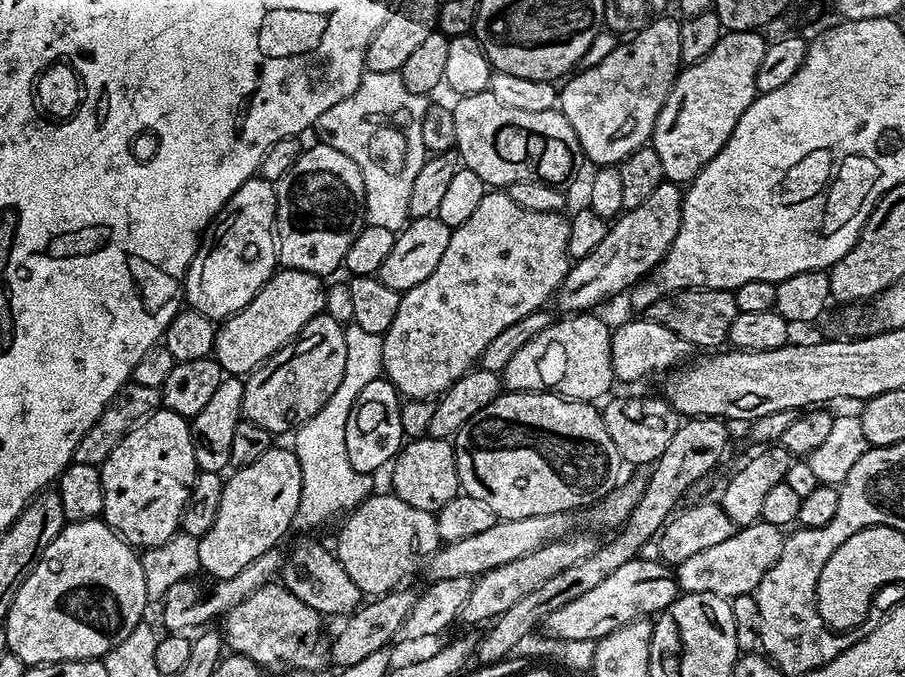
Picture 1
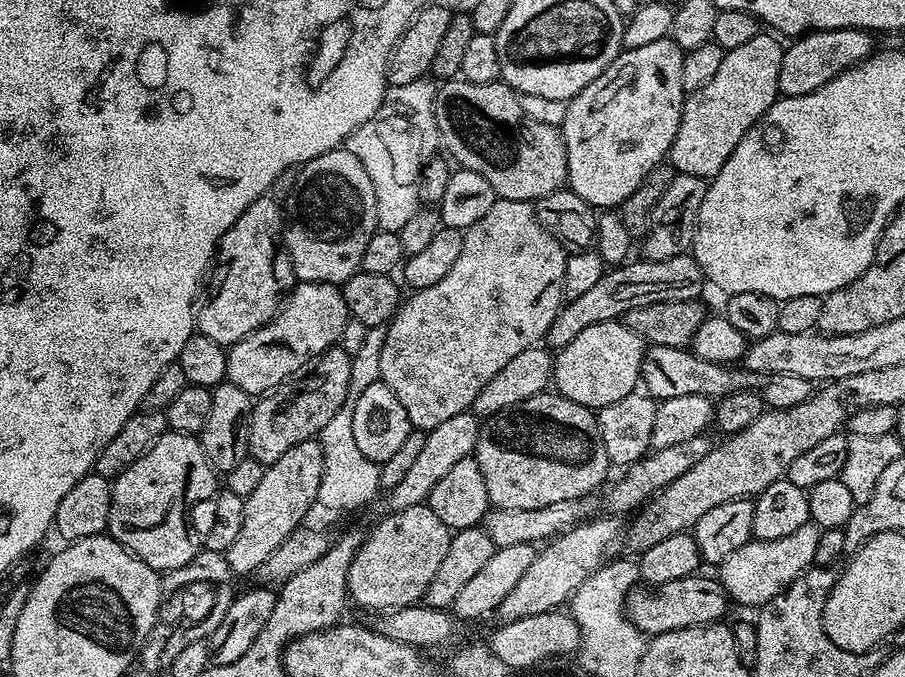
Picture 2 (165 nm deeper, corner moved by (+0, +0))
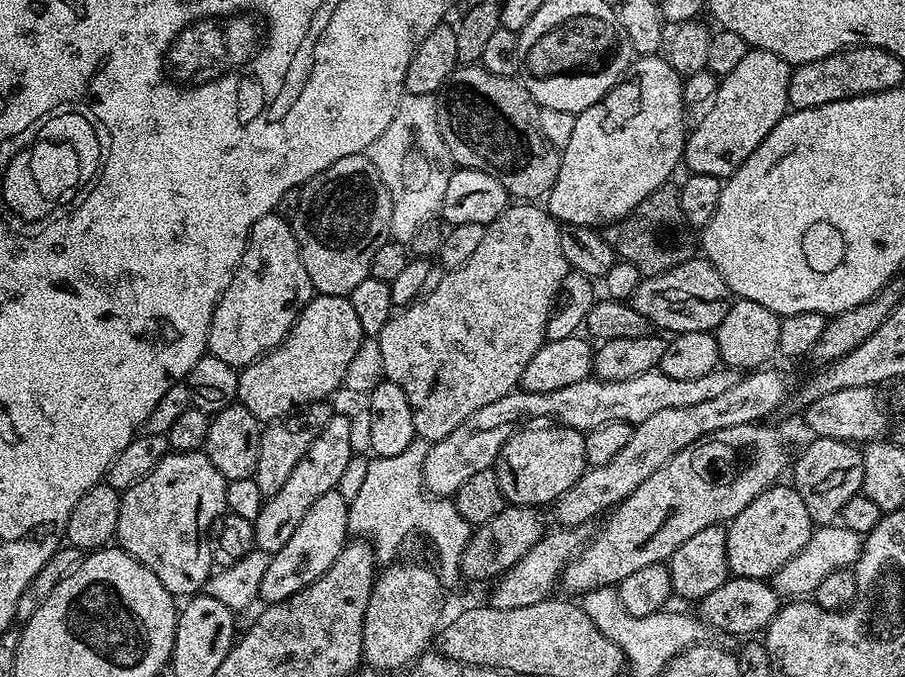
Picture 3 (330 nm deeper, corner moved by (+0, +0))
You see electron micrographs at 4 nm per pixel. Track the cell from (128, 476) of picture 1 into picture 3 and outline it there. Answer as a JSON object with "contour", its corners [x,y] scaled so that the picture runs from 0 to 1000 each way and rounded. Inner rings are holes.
{"contour":[[[187,666],[185,674],[177,678],[175,688],[170,688],[170,694],[166,694],[166,700],[157,706],[157,712],[136,722],[127,802],[149,827],[157,830],[157,836],[166,840],[191,882],[211,883],[224,870],[236,843],[232,787],[240,770],[249,761],[251,722],[252,710],[245,700],[241,700],[241,694],[230,681],[224,666]]]}

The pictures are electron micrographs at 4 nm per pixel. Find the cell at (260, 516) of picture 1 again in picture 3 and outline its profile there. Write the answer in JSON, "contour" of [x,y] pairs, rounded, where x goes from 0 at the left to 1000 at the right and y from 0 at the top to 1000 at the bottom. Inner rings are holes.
{"contour":[[[369,612],[365,623],[360,623],[358,634],[349,643],[334,682],[325,688],[325,696],[320,699],[320,706],[316,706],[312,724],[293,737],[290,753],[281,770],[283,809],[297,818],[312,812],[312,806],[316,806],[317,798],[324,792],[329,771],[338,765],[338,753],[343,753],[343,747],[347,747],[347,742],[351,742],[356,730],[375,722],[376,708],[382,696],[382,682],[387,682],[390,672],[389,626],[382,616]]]}

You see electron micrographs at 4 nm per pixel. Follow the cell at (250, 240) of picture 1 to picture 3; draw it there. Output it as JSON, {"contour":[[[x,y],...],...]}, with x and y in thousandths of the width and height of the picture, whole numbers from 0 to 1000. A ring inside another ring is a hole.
{"contour":[[[308,316],[285,322],[285,328],[281,328],[276,340],[274,362],[261,403],[256,408],[254,422],[239,448],[230,489],[230,520],[245,529],[245,535],[262,547],[271,544],[273,538],[280,538],[314,505],[329,462],[345,445],[346,436],[347,427],[331,384],[331,365],[327,347],[323,343],[322,329]]]}

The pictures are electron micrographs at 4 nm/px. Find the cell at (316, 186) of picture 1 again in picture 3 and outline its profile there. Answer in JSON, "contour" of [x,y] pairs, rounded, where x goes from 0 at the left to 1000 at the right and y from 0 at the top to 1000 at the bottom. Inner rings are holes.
{"contour":[[[394,227],[387,233],[373,233],[373,239],[369,239],[369,245],[360,245],[360,251],[356,251],[356,257],[351,257],[348,263],[340,267],[339,272],[335,273],[335,276],[331,278],[329,316],[322,321],[320,329],[323,343],[327,347],[327,356],[331,365],[331,384],[336,390],[336,397],[343,411],[346,427],[355,437],[388,439],[391,422],[396,422],[396,417],[400,417],[406,408],[411,406],[409,387],[413,387],[413,374],[418,371],[433,347],[433,335],[431,334],[432,321],[433,294],[431,292],[431,281],[427,275],[427,269],[422,269],[422,257],[418,257],[413,239],[407,235],[406,229]]]}

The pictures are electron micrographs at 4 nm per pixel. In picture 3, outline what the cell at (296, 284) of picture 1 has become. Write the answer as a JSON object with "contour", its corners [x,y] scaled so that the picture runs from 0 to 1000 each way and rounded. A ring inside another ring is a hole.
{"contour":[[[346,436],[345,445],[331,459],[318,498],[301,518],[280,538],[273,538],[263,549],[261,589],[281,617],[288,623],[304,623],[322,614],[341,597],[352,597],[364,589],[362,583],[379,569],[383,541],[391,530],[398,508],[403,501],[400,480],[391,464],[391,452],[383,437]]]}

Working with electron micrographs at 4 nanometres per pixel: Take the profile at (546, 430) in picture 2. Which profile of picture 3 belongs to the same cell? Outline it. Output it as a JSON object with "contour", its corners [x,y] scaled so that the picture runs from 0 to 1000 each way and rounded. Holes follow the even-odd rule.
{"contour":[[[580,629],[557,654],[546,696],[550,718],[555,718],[555,730],[562,746],[602,747],[601,744],[609,746],[621,730],[625,730],[630,718],[634,718],[634,712],[643,706],[649,690],[645,640],[638,632]]]}

